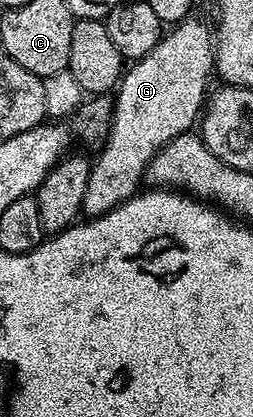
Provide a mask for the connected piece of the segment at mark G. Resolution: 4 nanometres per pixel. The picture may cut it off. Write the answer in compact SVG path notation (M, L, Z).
M196 16L186 17L183 22L177 23L173 27L174 30L171 32L163 33L161 40L156 44L156 48L152 48L152 52L148 52L148 56L144 56L143 58L137 59L133 63L134 66L125 71L122 75L121 82L118 83L116 87L116 93L112 98L112 113L110 116L110 130L106 134L106 141L102 143L100 149L97 151L98 159L95 157L93 161L90 163L90 175L88 176L88 188L84 188L84 200L82 201L82 214L85 215L87 219L91 218L99 218L100 216L104 216L111 210L112 208L116 208L121 202L126 202L129 198L134 197L135 194L139 193L140 185L139 182L143 179L143 176L146 173L146 166L152 160L152 156L156 156L156 152L161 146L164 144L168 144L172 141L176 136L180 136L181 134L187 133L191 129L190 126L199 121L200 115L204 110L204 103L208 98L208 89L206 90L206 85L210 82L210 74L215 73L214 68L214 47L212 45L212 26L210 26L206 22L201 22L200 19L196 18Z

